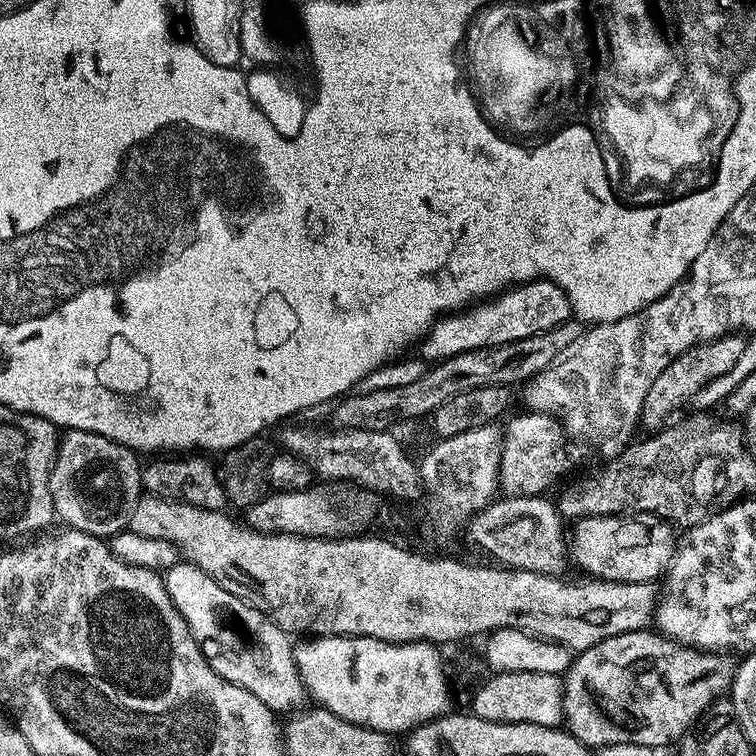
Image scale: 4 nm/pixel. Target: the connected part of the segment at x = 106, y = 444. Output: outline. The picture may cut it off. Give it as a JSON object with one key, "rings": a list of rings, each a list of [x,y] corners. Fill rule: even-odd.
{"rings":[[[69,428],[63,433],[56,458],[52,462],[50,474],[50,494],[54,498],[56,516],[64,519],[67,527],[77,528],[91,536],[111,538],[129,527],[140,497],[140,469],[142,460],[131,448],[122,446],[102,434],[94,434],[86,430]]]}

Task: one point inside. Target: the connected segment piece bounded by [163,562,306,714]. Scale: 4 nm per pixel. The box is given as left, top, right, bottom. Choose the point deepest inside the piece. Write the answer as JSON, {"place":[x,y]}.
{"place":[242,645]}

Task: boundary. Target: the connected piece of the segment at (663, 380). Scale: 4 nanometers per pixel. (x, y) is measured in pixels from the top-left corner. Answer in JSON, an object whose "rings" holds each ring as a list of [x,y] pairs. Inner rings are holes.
{"rings":[[[729,334],[720,336],[717,340],[708,340],[704,344],[695,344],[690,350],[678,354],[658,378],[654,378],[654,386],[646,393],[646,402],[640,411],[640,424],[648,430],[660,430],[669,423],[668,416],[672,416],[683,404],[688,404],[707,384],[728,376],[740,364],[748,344],[743,335]]]}

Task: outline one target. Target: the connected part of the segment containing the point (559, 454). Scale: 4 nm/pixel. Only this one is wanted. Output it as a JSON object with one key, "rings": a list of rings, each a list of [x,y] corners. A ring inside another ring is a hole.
{"rings":[[[535,414],[528,416],[524,420],[521,428],[508,428],[504,437],[504,459],[502,461],[502,480],[509,489],[520,494],[529,496],[539,496],[547,493],[547,488],[552,488],[568,471],[572,468],[572,463],[576,460],[576,452],[572,449],[569,433],[563,423],[552,414]]]}

